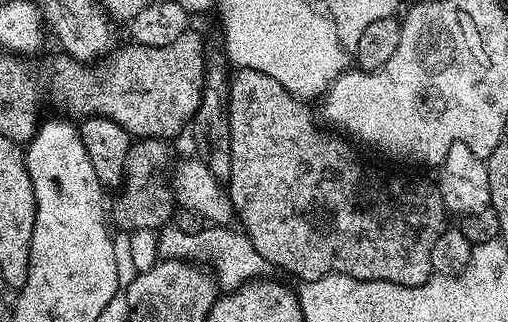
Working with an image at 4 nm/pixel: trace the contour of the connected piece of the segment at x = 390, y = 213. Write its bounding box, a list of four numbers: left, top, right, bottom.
[229,67,449,285]

